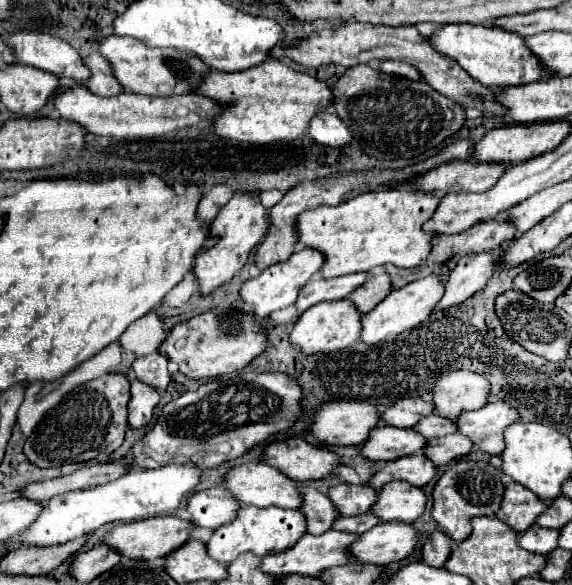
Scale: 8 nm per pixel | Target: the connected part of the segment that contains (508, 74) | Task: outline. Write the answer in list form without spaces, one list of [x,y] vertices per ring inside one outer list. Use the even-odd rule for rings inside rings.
[[[444,24],[438,32],[434,32],[428,42],[442,54],[454,58],[474,80],[482,82],[490,88],[510,88],[522,86],[538,80],[548,80],[554,74],[544,68],[540,60],[526,48],[522,36],[514,32],[506,32],[502,28],[486,28],[472,24]]]

